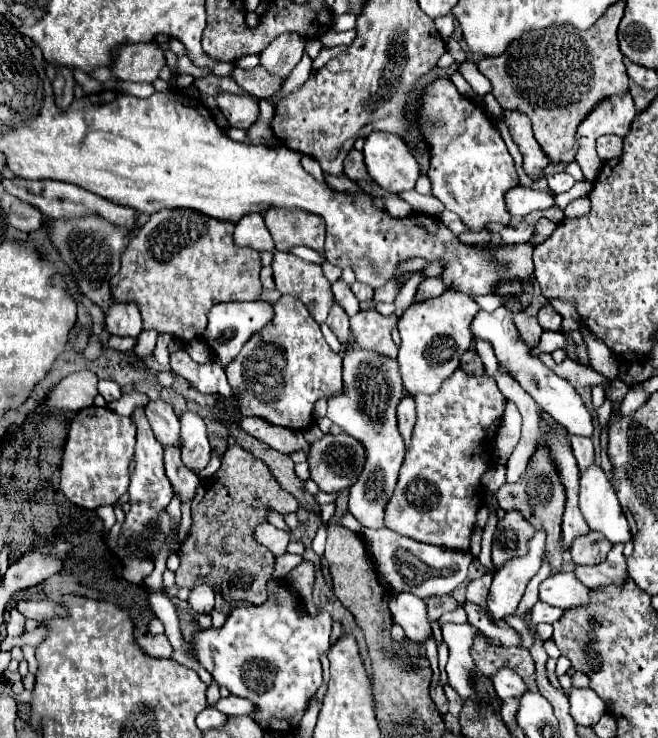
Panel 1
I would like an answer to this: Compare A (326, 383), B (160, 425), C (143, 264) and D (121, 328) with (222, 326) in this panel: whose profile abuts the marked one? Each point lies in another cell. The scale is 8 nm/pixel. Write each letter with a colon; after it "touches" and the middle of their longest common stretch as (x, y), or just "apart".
A: touches (268, 323)
B: apart
C: touches (220, 303)
D: apart

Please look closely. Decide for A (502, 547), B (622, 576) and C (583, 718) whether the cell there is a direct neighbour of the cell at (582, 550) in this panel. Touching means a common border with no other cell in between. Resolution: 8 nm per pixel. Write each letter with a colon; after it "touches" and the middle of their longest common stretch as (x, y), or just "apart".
A: apart
B: touches (595, 564)
C: apart

